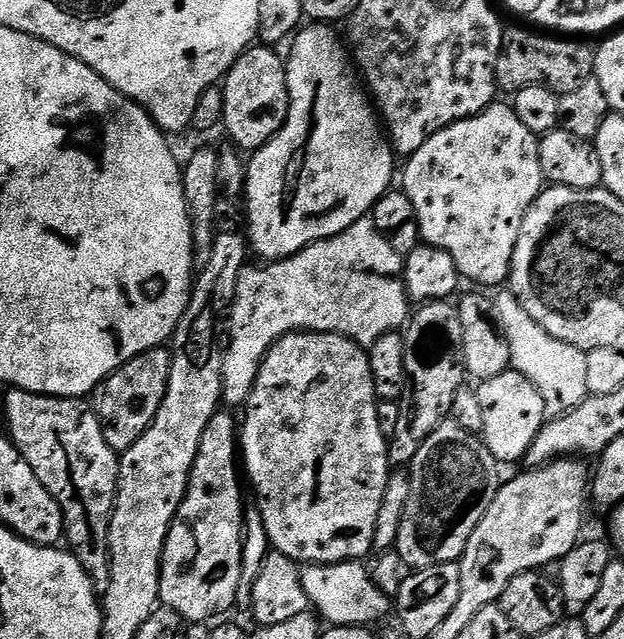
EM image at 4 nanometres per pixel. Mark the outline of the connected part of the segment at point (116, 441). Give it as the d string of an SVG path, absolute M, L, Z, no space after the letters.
M166 347L144 351L120 366L111 377L101 381L98 388L94 390L92 394L94 414L100 419L104 439L108 439L108 447L112 447L114 453L121 455L128 452L132 443L136 443L136 439L140 439L140 435L148 431L152 419L156 419L156 411L160 411L160 403L164 403L164 395L168 391L168 375L172 375L170 354L171 350Z

